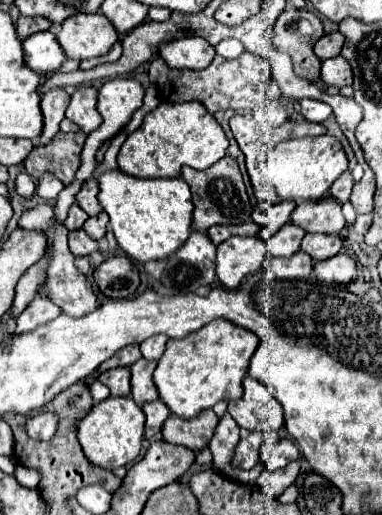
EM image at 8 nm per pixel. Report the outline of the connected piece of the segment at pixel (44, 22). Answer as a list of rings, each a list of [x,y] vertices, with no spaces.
[[[22,17],[16,23],[16,33],[20,39],[26,39],[32,33],[38,31],[48,31],[52,27],[52,21],[48,17]]]

